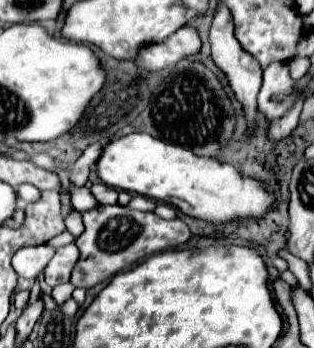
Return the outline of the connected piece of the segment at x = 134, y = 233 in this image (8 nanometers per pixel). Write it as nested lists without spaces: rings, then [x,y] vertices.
[[[97,206],[95,210],[83,212],[83,234],[75,240],[79,248],[79,260],[71,272],[71,284],[77,288],[93,288],[99,282],[115,276],[121,270],[137,264],[139,260],[157,254],[167,248],[175,248],[191,238],[185,222],[179,218],[163,220],[153,212],[129,210],[125,206]]]

